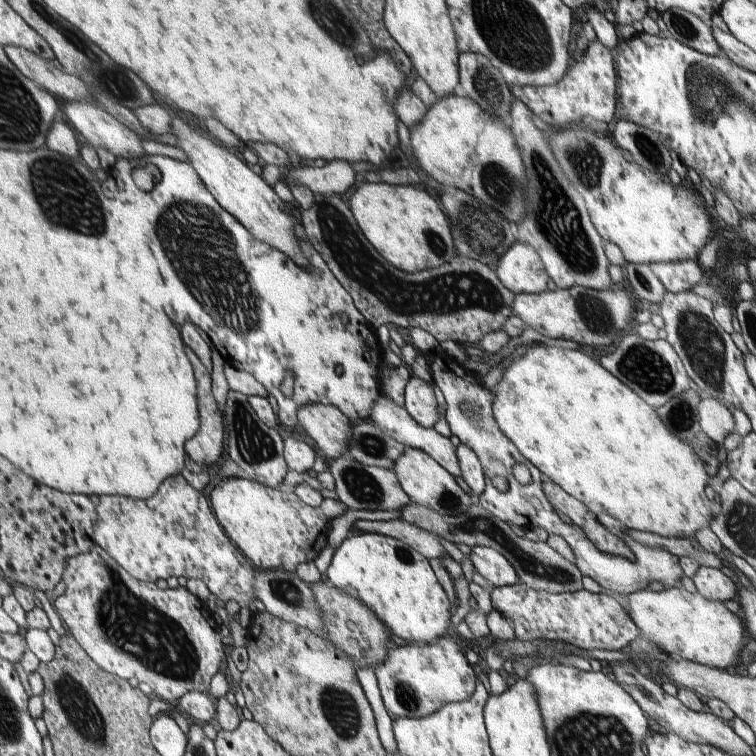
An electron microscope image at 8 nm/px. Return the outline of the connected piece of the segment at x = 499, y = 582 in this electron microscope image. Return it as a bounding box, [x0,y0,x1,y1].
[469,545,519,587]

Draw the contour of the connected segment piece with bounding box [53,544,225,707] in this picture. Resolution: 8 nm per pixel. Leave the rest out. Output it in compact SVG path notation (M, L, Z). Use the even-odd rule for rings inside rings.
M95 544L95 548L89 553L77 555L67 559L66 570L63 573L62 580L66 583L66 590L63 595L54 598L53 605L56 612L64 622L68 632L78 641L78 644L86 651L86 654L105 671L111 672L120 678L130 680L130 678L136 678L138 682L146 682L150 688L154 691L154 694L160 699L167 700L173 707L178 702L181 696L184 696L190 691L198 691L201 693L208 693L210 688L210 680L216 676L216 673L221 669L222 658L225 654L222 650L222 636L216 628L208 628L208 618L204 616L202 608L204 604L200 604L200 600L194 596L192 600L192 592L188 592L186 587L178 587L177 589L168 588L166 590L160 590L156 584L152 584L152 581L142 581L134 578L127 570L124 570L113 555L109 551L104 550L100 545Z

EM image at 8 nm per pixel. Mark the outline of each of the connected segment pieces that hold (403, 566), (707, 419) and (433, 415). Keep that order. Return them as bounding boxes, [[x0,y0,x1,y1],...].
[[326,531,451,645],[699,398,735,445],[404,374,440,427]]

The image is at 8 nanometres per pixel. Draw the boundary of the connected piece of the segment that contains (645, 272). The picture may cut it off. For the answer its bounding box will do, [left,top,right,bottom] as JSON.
[625,263,668,303]

